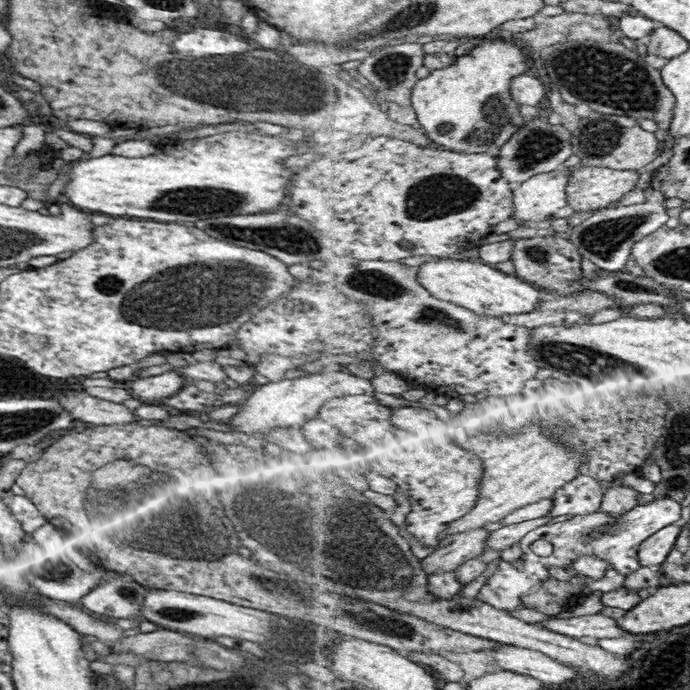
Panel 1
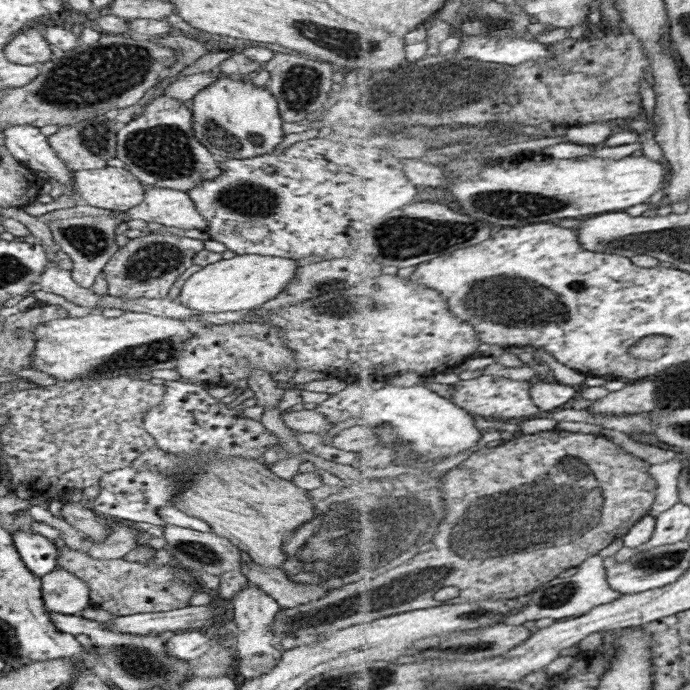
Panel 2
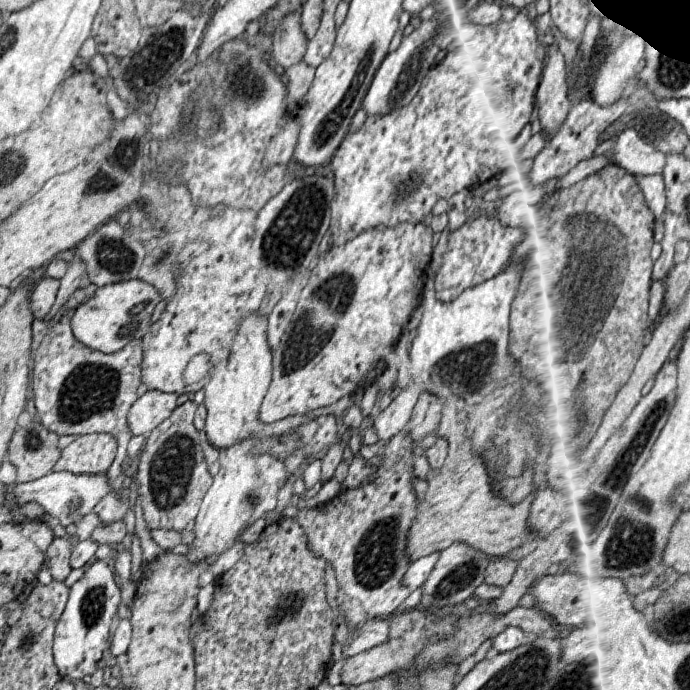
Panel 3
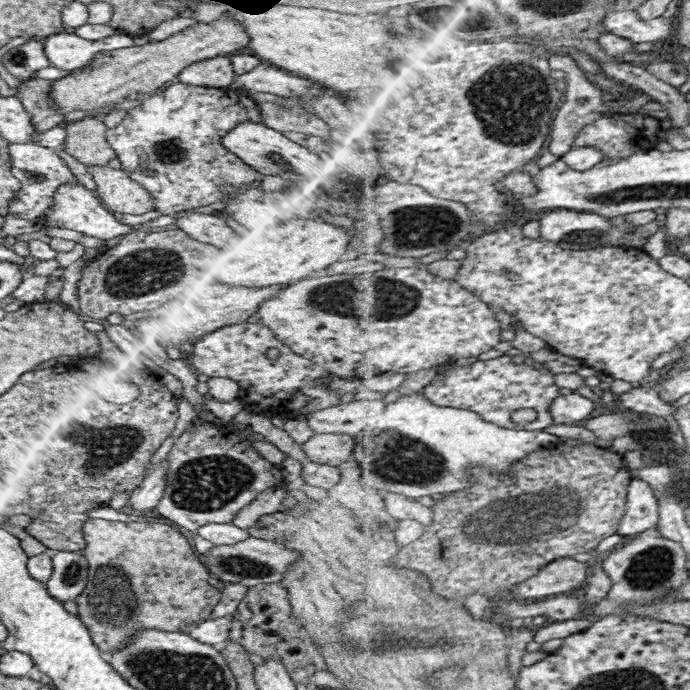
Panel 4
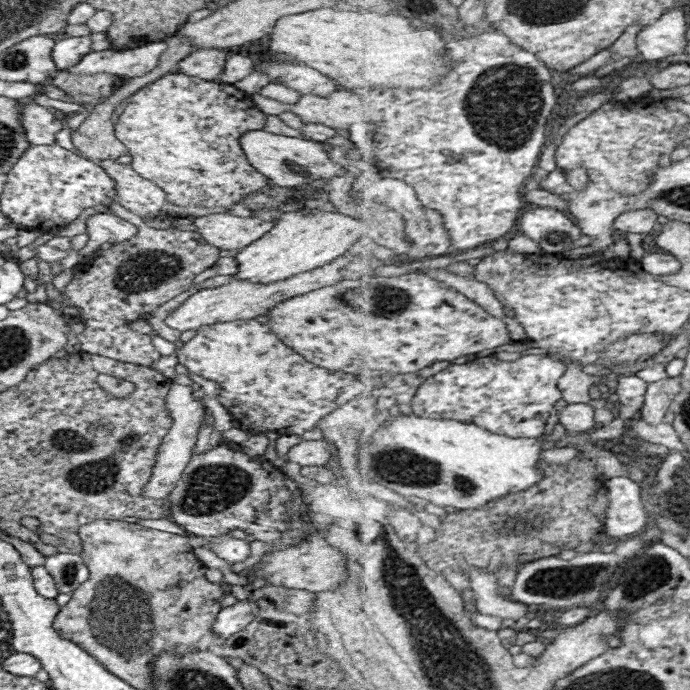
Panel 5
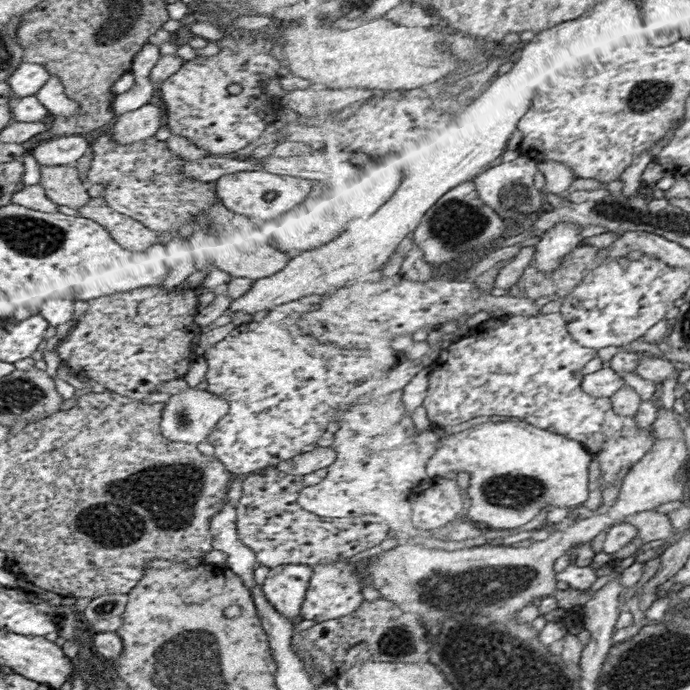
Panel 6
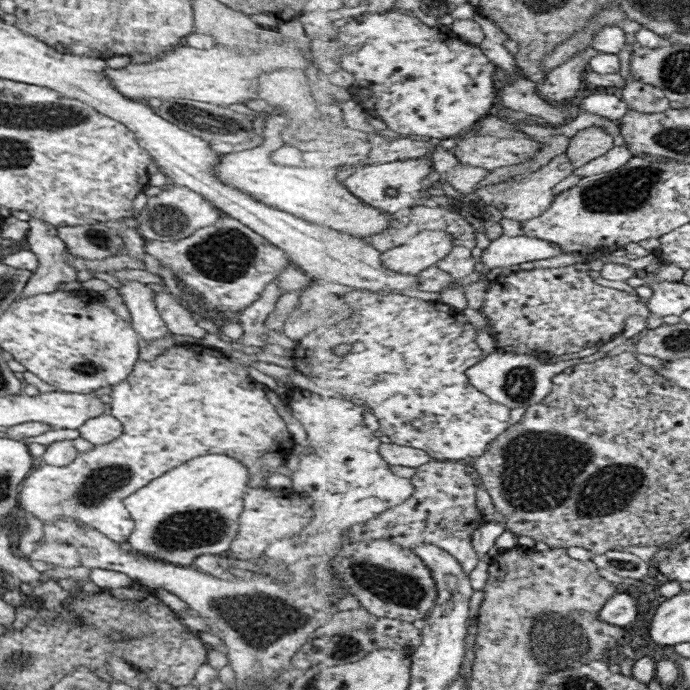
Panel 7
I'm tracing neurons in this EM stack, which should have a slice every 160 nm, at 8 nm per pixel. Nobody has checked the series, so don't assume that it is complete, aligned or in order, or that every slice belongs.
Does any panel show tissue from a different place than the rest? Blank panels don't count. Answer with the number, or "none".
none

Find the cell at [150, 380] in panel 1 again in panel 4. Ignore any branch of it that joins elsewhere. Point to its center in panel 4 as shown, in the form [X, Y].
[572, 408]

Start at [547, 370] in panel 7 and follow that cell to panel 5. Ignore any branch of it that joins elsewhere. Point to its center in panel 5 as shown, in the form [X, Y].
[187, 413]

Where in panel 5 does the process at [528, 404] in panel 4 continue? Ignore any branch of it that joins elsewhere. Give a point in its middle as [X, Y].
[514, 399]

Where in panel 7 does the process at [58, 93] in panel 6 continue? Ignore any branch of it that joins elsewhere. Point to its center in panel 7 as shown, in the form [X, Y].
[562, 83]

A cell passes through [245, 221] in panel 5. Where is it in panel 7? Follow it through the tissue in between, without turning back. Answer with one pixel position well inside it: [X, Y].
[432, 246]

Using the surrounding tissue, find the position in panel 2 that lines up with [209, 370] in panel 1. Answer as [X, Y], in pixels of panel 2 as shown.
[486, 372]

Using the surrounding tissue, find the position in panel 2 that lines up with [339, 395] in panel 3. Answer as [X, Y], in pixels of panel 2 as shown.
[305, 363]

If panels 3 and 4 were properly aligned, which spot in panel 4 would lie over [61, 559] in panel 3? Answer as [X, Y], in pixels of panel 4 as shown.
[10, 227]

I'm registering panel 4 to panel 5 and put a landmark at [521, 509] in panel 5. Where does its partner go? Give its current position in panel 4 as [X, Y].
[524, 506]

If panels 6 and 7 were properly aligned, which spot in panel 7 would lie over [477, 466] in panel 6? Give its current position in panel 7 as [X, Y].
[238, 487]

